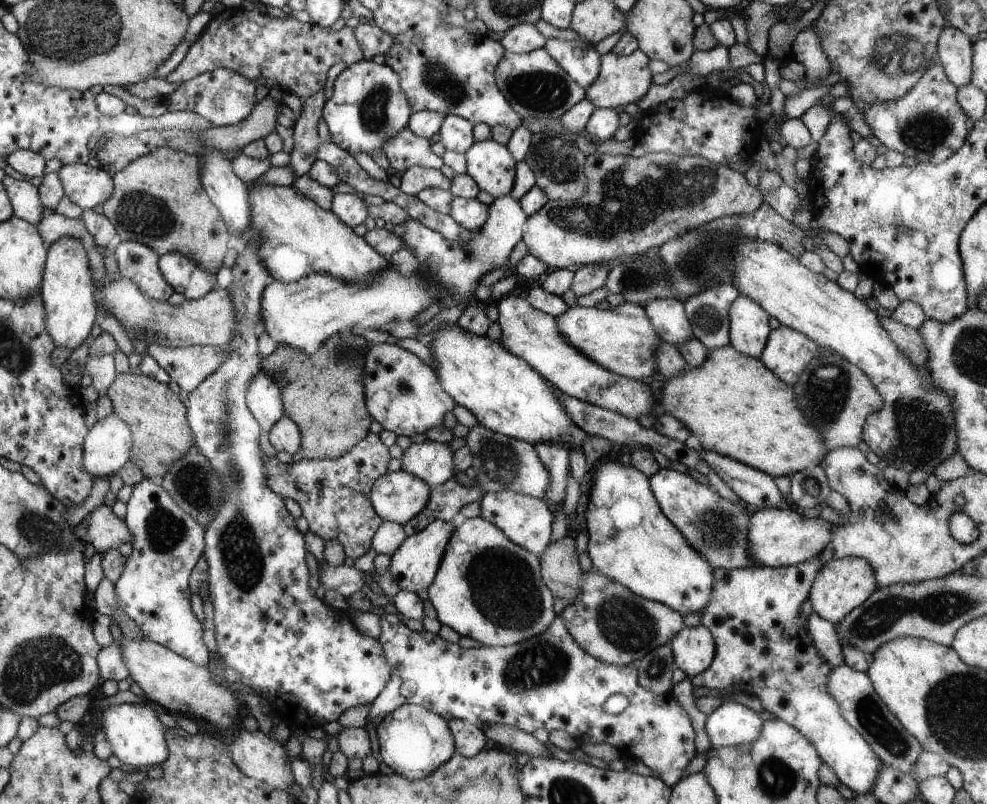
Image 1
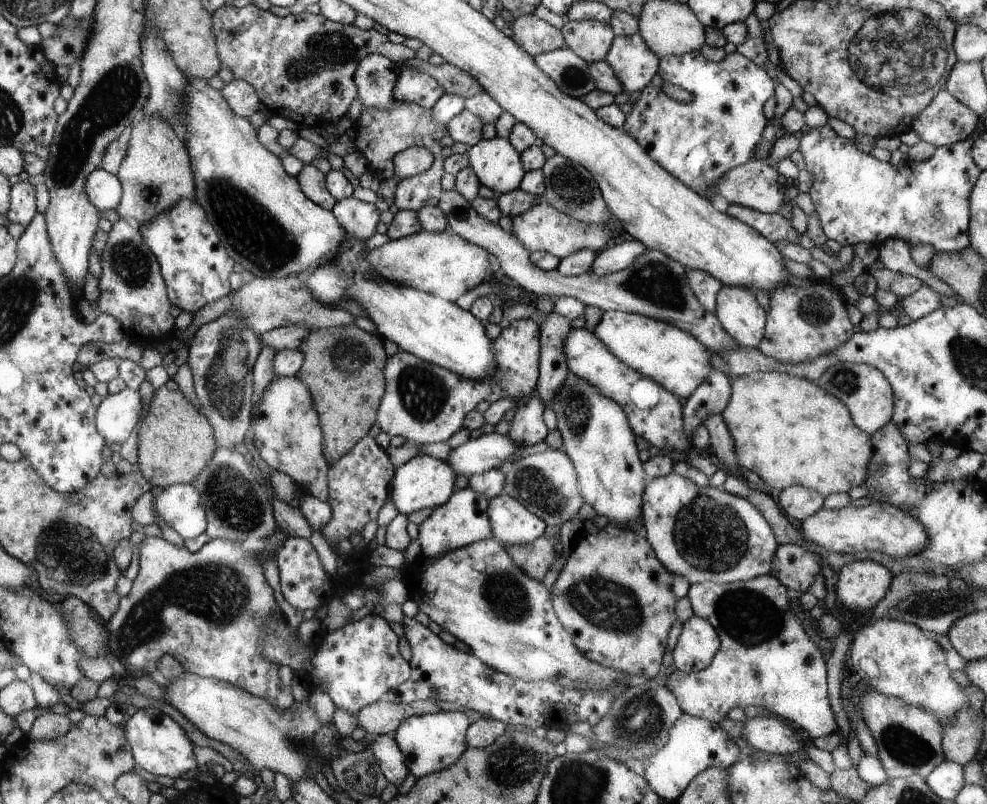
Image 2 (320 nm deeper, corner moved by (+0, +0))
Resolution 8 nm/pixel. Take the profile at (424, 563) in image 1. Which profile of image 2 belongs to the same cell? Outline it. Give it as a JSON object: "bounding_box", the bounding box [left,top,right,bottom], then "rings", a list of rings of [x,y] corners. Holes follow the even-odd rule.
{"bounding_box":[416,486,494,558],"rings":[[[469,486],[454,492],[448,503],[437,507],[430,517],[419,525],[416,541],[426,557],[436,558],[446,552],[484,539],[494,538],[493,527],[489,519],[489,498],[482,496]]]}

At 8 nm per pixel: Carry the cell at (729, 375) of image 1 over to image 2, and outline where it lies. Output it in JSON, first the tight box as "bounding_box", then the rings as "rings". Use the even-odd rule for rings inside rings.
{"bounding_box":[721,371,874,498],"rings":[[[760,371],[749,372],[748,374],[734,377],[731,380],[731,397],[729,403],[721,412],[721,415],[726,421],[730,434],[732,435],[739,465],[742,468],[746,468],[746,470],[756,472],[772,489],[777,488],[781,491],[794,485],[800,485],[804,488],[819,492],[826,498],[829,494],[842,494],[842,492],[852,490],[854,486],[865,484],[869,472],[869,464],[871,463],[871,458],[874,456],[874,445],[871,435],[861,431],[855,426],[848,408],[846,408],[846,405],[842,401],[839,401],[835,396],[829,395],[811,380],[790,376],[786,373]]]}

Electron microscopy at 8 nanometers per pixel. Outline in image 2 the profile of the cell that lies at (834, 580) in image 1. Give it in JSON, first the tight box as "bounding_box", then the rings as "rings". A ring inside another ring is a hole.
{"bounding_box":[836,561,893,612],"rings":[[[877,561],[848,562],[838,572],[836,600],[846,612],[872,610],[890,588],[893,574]]]}

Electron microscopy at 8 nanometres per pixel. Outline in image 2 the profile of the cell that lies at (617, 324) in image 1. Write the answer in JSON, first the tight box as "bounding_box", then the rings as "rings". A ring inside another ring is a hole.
{"bounding_box":[593,311,714,401],"rings":[[[603,311],[603,316],[595,326],[593,333],[620,361],[641,372],[644,376],[655,380],[682,401],[690,398],[690,395],[714,370],[710,365],[712,352],[706,348],[705,344],[702,344],[693,334],[663,320],[624,311]]]}

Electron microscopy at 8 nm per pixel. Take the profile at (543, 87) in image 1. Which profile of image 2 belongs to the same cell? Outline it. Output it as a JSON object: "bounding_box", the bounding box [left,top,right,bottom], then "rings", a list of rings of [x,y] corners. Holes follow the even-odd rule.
{"bounding_box":[534,46,596,99],"rings":[[[564,46],[562,49],[537,54],[534,58],[540,70],[547,74],[564,94],[582,99],[596,89],[588,63],[571,48]]]}

